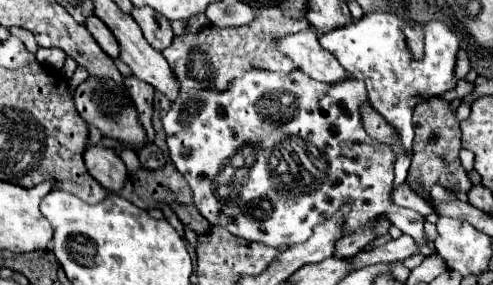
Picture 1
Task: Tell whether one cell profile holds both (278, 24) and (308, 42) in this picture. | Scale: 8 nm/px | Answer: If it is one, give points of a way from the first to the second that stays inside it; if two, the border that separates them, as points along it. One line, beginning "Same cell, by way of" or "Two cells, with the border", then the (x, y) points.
Two cells, with the border (297, 69), (292, 59), (288, 58), (278, 48), (277, 41), (285, 37), (285, 35), (297, 34), (311, 28)

